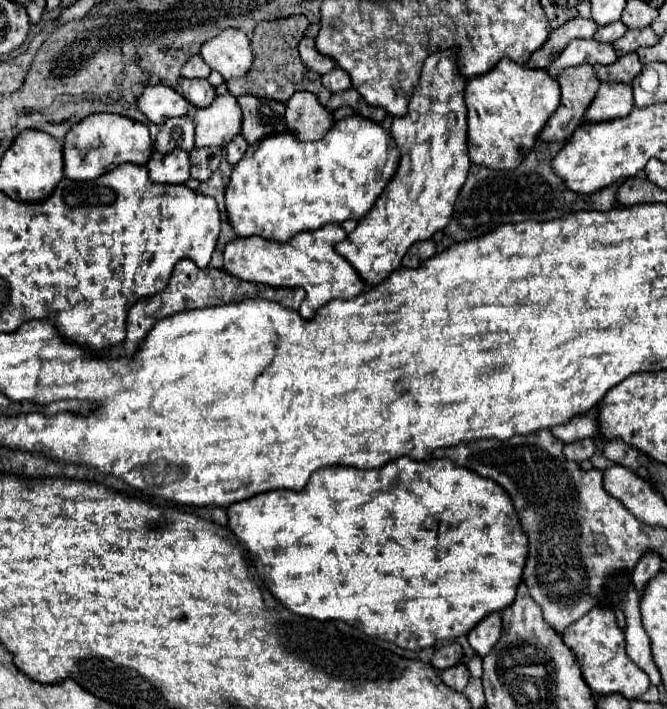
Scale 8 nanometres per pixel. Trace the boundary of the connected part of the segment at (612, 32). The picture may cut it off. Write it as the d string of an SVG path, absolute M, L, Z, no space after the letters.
M617 20L617 22L613 22L613 24L607 24L607 26L601 26L601 28L597 28L597 32L595 32L595 40L597 42L607 42L607 44L613 44L615 40L619 40L623 34L627 32L627 26L621 22L621 20Z

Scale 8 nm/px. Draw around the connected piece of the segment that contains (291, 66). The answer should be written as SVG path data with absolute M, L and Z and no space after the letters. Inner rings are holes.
M303 14L289 16L289 18L277 18L269 22L259 22L251 36L251 50L253 50L253 66L251 70L237 80L227 80L227 90L239 98L243 94L251 94L257 98L275 98L279 102L287 102L295 92L307 90L317 94L319 102L325 106L331 98L331 92L321 84L319 74L311 74L299 60L297 44L305 36L305 28L309 26L309 20Z

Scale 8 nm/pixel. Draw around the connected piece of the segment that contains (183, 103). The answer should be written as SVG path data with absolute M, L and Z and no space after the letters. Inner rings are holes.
M151 84L143 88L139 96L137 108L145 114L153 124L163 124L173 116L183 116L189 112L189 102L173 88L163 84Z

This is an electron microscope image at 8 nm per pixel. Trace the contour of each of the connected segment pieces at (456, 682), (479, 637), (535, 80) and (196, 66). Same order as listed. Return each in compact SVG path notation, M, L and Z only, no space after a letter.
M453 666L453 668L447 668L441 672L441 680L443 684L447 684L451 690L455 692L463 692L467 680L469 680L469 672L465 666Z
M499 612L487 614L487 618L483 618L479 624L475 624L475 628L469 630L469 634L467 634L469 644L475 648L475 652L479 656L489 654L489 650L497 644L499 636L501 636L501 616L499 616Z
M509 58L499 60L493 70L469 78L465 102L471 162L495 170L513 170L519 166L535 146L547 120L559 108L559 98L559 82L553 80L547 70L531 70Z
M193 56L185 62L185 66L181 68L181 76L185 78L207 78L211 72L211 68L203 62L201 56Z

